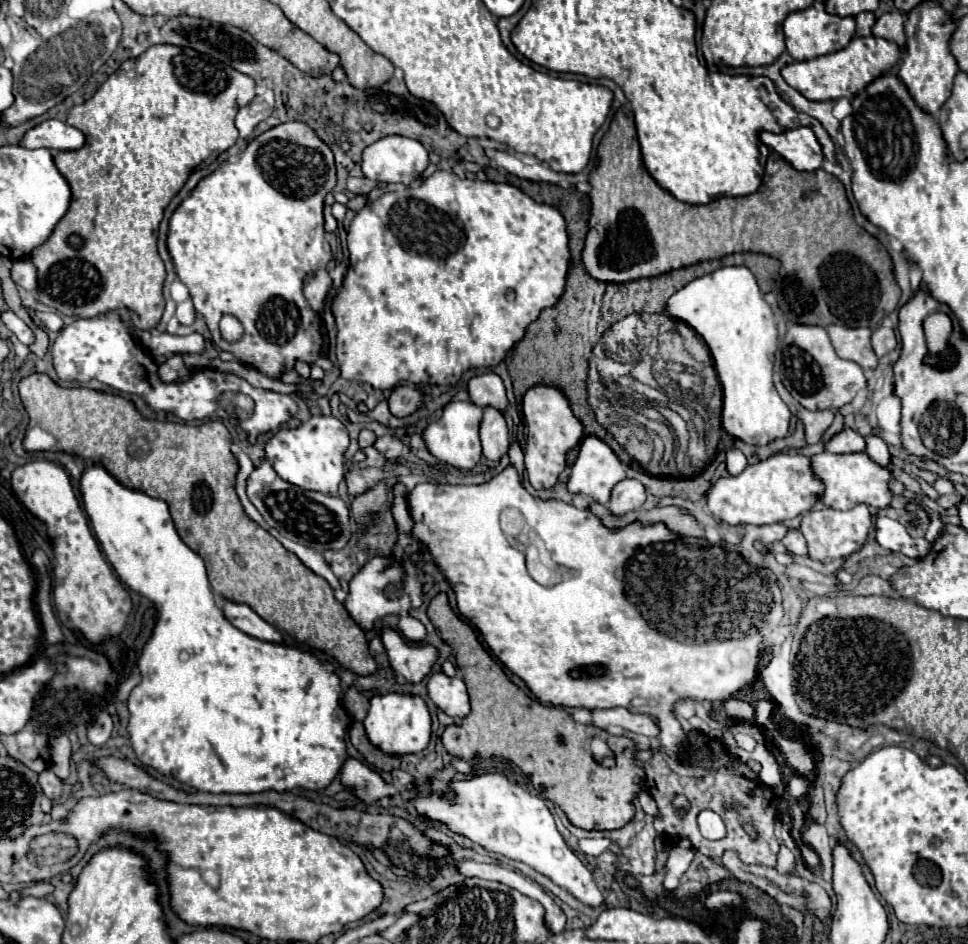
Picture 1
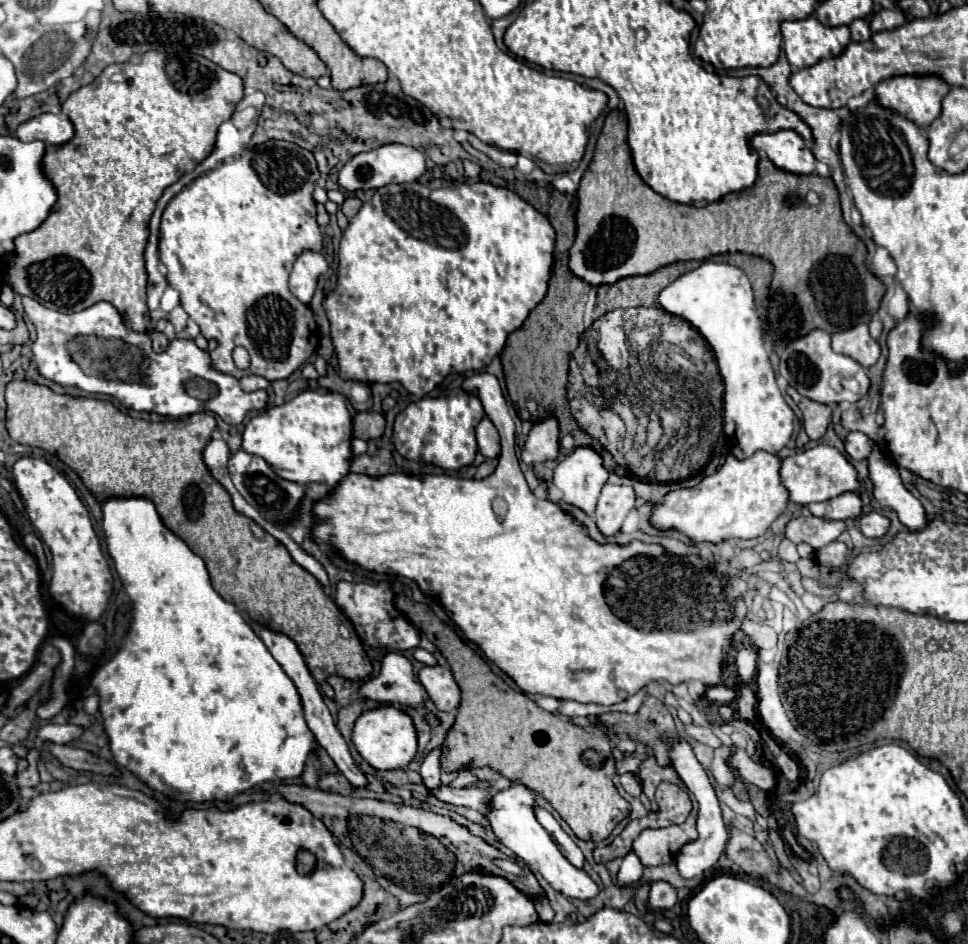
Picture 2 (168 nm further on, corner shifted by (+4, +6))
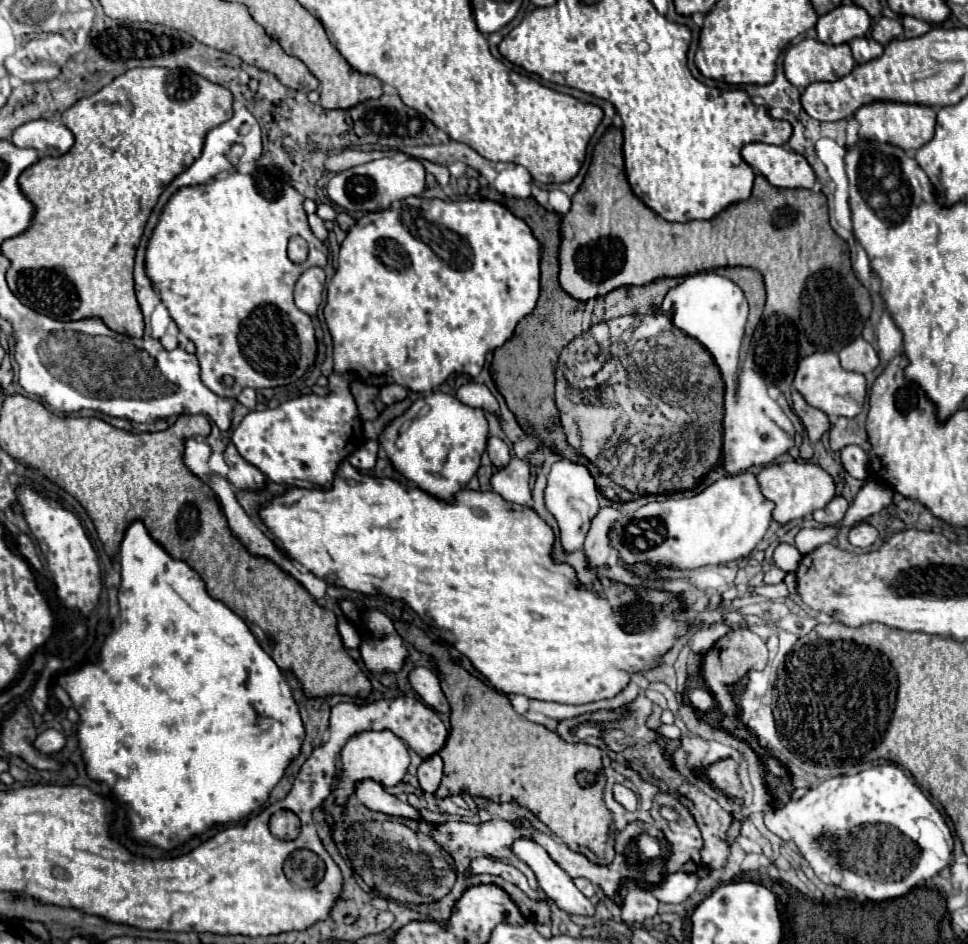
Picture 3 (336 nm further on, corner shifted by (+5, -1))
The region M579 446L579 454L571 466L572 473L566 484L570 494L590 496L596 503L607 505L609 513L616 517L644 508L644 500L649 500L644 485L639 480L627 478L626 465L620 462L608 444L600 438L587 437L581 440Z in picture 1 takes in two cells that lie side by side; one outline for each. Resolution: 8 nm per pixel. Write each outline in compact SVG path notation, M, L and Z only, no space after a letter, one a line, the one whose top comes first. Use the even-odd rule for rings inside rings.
M587 437L579 446L566 488L570 494L590 496L607 505L612 488L627 477L627 467L600 438Z
M626 477L612 488L607 507L613 516L621 517L633 511L642 510L644 508L642 504L646 499L649 500L649 496L644 485L639 480Z

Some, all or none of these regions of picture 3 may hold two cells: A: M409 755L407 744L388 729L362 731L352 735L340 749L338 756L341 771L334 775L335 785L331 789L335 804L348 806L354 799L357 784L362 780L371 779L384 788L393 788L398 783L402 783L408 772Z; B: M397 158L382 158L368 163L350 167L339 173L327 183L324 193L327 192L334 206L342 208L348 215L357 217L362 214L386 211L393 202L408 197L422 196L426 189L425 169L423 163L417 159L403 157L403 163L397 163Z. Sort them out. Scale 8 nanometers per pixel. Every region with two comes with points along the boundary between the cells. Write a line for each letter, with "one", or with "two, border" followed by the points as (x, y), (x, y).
A: one
B: one

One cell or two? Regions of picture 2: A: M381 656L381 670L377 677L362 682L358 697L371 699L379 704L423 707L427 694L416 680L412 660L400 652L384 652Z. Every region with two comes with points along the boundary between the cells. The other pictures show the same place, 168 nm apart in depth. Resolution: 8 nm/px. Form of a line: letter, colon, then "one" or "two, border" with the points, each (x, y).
A: one

